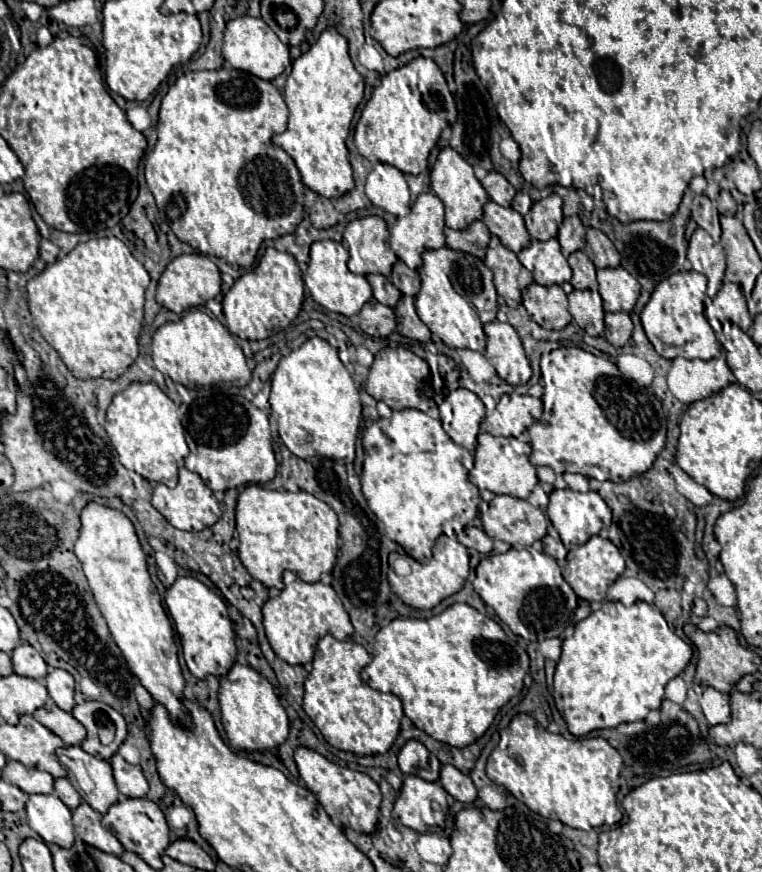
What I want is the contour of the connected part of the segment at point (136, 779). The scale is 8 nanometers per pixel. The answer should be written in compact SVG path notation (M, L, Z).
M114 754L110 758L112 770L114 770L114 780L118 790L128 796L128 798L144 798L148 792L148 782L140 770L140 766L128 764L120 754Z

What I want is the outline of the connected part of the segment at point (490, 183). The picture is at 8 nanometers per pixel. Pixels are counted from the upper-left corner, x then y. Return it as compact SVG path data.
M490 170L488 176L482 180L482 186L486 188L486 192L490 194L490 198L500 204L500 206L510 206L512 198L516 194L514 186L496 170Z

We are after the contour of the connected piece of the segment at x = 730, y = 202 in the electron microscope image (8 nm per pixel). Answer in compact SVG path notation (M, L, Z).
M724 190L719 193L719 203L717 205L719 214L721 215L735 214L737 211L737 203L731 193Z

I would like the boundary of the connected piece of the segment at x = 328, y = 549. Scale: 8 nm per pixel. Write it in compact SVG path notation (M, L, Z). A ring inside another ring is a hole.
M248 484L238 496L236 532L240 540L238 556L244 568L268 588L284 588L284 570L298 574L304 582L318 582L336 564L338 516L326 502L304 490L266 490L258 484Z

